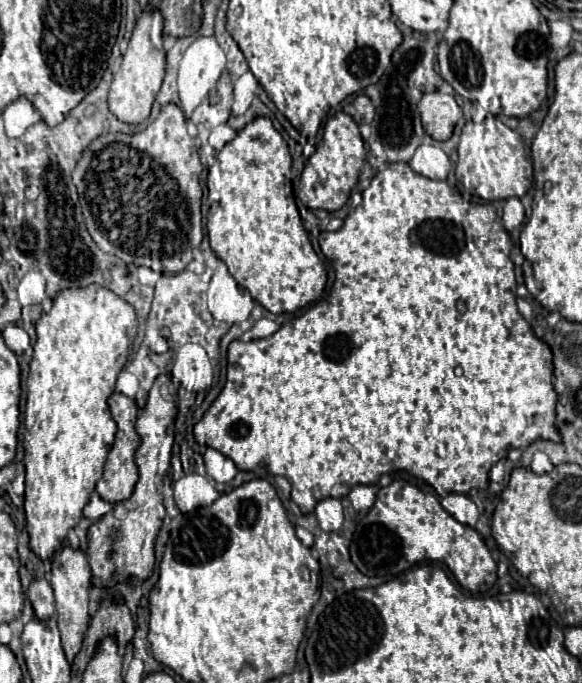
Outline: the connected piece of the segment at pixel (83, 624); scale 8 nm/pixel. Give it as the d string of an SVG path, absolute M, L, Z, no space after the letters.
M64 546L62 552L52 560L52 588L56 596L56 612L58 612L58 630L62 634L62 648L66 654L66 660L72 664L74 656L82 648L82 638L86 636L88 624L90 624L90 612L88 612L88 590L90 590L90 568L86 562L86 554L82 550L72 550L70 546Z

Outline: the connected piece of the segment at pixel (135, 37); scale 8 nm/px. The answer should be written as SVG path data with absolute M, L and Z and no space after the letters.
M158 10L142 12L136 28L132 32L132 38L128 42L128 50L122 58L120 70L114 74L110 94L108 94L108 106L110 112L126 124L142 124L150 116L152 102L156 100L156 94L160 92L160 84L164 78L164 50L162 50L162 16Z

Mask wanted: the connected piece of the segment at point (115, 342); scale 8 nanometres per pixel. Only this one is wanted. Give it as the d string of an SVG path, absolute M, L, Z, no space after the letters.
M88 286L88 288L78 288L78 290L64 290L62 294L58 294L54 298L54 306L48 314L42 314L42 318L36 322L36 344L34 344L34 356L30 362L30 372L28 372L28 398L26 398L26 410L24 410L24 466L26 466L26 500L24 500L24 510L26 510L26 530L30 536L30 550L40 558L40 560L48 560L52 558L52 554L64 544L66 534L70 528L74 528L80 520L82 520L82 510L84 506L90 502L90 494L96 488L96 482L102 478L102 470L104 470L104 462L108 456L108 450L114 442L114 434L116 434L116 422L108 410L108 398L114 392L114 384L116 384L116 376L118 372L124 368L126 360L128 360L128 352L130 352L130 344L136 338L136 330L138 330L138 322L134 316L134 308L126 302L122 302L122 298L118 298L114 292L102 288L102 286Z

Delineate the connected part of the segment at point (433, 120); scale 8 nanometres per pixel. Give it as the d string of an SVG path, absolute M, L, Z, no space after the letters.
M442 92L424 94L418 102L418 112L426 134L430 134L434 140L448 140L458 118L462 116L462 108L456 104L454 96Z

